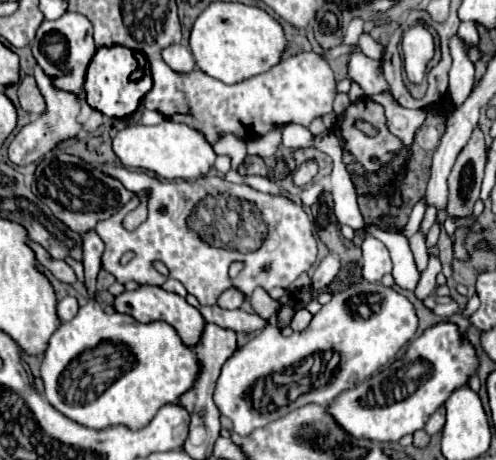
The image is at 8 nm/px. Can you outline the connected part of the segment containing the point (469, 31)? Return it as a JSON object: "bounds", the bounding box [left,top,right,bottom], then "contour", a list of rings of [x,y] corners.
{"bounds":[458,22,480,46],"contour":[[[462,22],[460,30],[458,30],[458,36],[464,38],[470,46],[478,46],[480,42],[478,30],[476,30],[474,22]]]}

